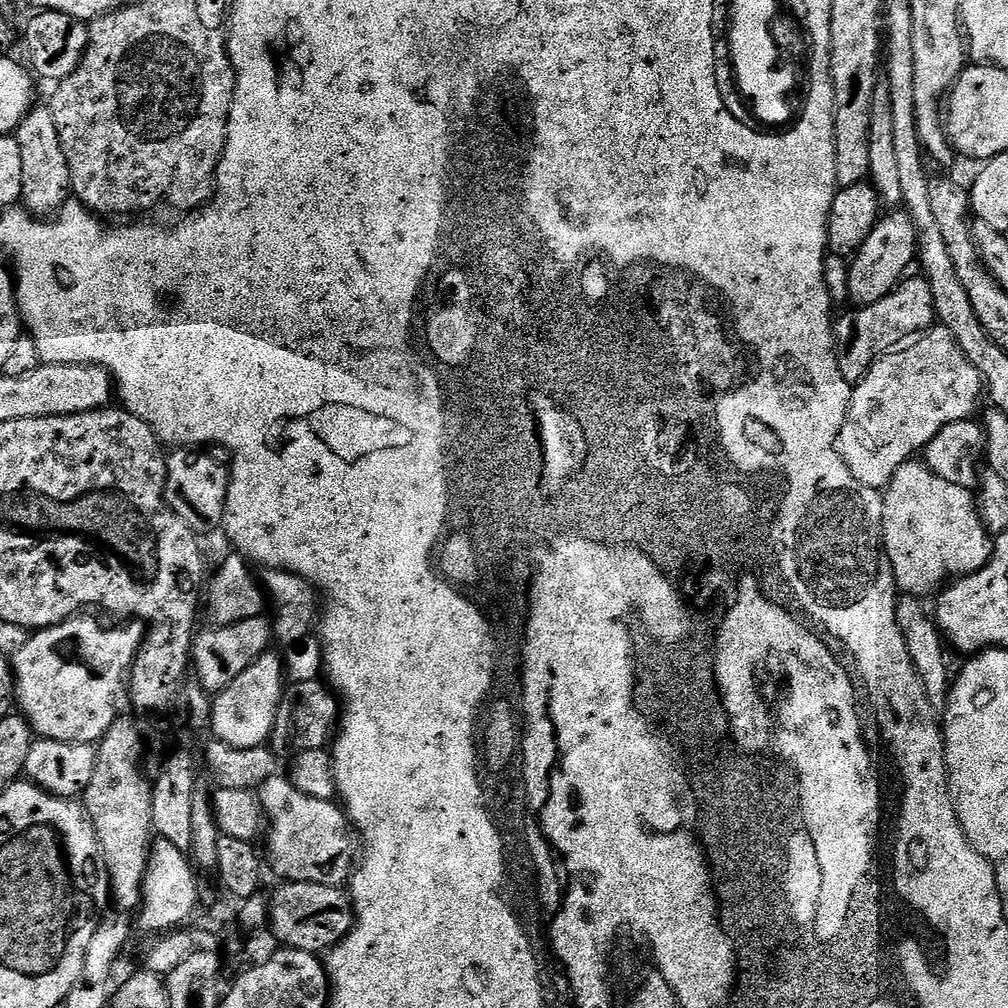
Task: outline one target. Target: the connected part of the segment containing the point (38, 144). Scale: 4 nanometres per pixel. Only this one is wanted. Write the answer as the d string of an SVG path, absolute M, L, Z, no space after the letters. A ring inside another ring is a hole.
M37 103L28 111L26 118L16 129L14 135L18 144L22 146L23 203L37 217L51 217L69 203L72 192L70 166L66 162L66 154L62 150L58 126L54 122L51 107L47 103Z

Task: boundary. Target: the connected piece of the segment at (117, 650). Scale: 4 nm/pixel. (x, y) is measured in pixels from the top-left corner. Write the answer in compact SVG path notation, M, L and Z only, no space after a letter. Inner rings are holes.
M77 614L61 624L33 631L26 646L11 657L14 696L37 737L96 744L115 722L120 703L125 703L132 666L144 643L145 625L124 622L121 628L103 628L92 616Z

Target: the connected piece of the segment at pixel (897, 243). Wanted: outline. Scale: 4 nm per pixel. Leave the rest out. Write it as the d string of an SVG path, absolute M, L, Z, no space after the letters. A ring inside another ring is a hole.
M894 210L890 216L885 215L880 223L870 234L870 238L866 238L866 242L856 251L855 256L851 257L850 264L852 270L848 274L848 292L852 295L853 305L863 306L866 304L873 304L882 298L886 298L891 292L896 289L896 285L905 279L908 267L911 266L912 260L917 259L918 256L918 233L916 224L912 221L911 216L907 211Z

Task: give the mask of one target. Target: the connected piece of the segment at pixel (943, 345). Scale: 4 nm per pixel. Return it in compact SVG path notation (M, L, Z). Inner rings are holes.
M933 326L927 329L923 335L913 339L907 346L877 358L872 363L872 369L853 387L848 407L846 440L848 436L849 442L856 447L856 452L843 453L845 464L854 474L854 478L866 487L877 490L887 488L898 469L903 464L909 463L915 457L912 455L916 451L917 455L927 448L942 426L975 417L980 396L982 400L985 392L983 376L972 365L968 355L961 350L949 328Z

